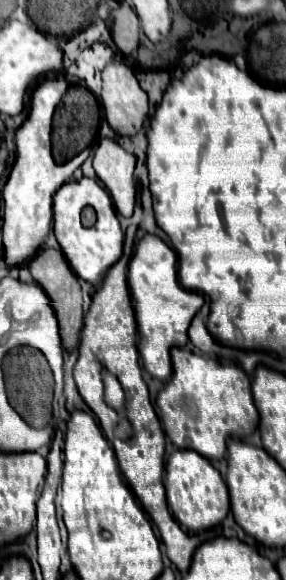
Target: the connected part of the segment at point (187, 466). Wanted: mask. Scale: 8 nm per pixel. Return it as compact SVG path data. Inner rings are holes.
M177 449L165 467L165 489L167 489L167 503L173 517L191 533L205 531L221 523L229 511L229 495L227 485L221 479L219 471L199 453Z

